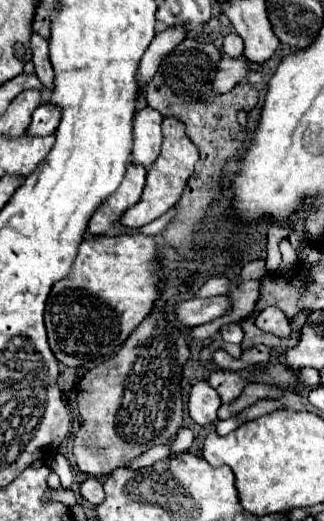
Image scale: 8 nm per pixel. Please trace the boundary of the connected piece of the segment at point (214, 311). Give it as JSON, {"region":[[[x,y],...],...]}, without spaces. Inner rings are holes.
{"region":[[[213,296],[213,298],[193,298],[187,302],[181,302],[175,306],[175,316],[183,326],[199,326],[205,322],[211,322],[219,316],[223,316],[231,308],[231,302],[227,296]]]}

